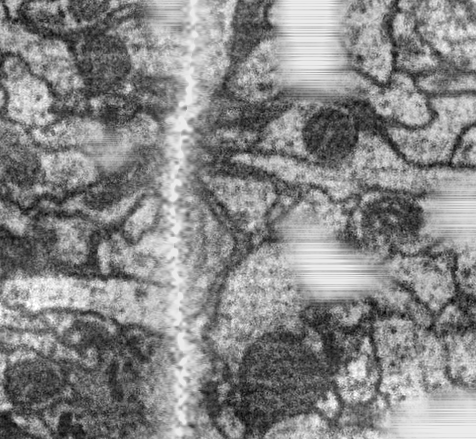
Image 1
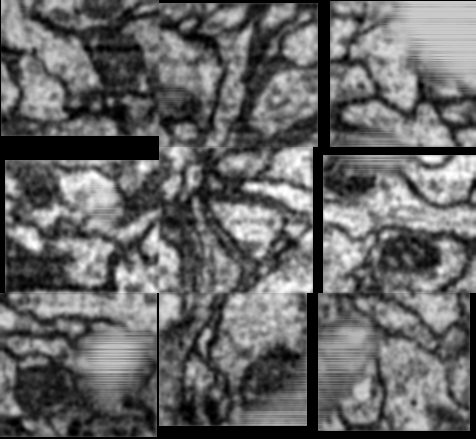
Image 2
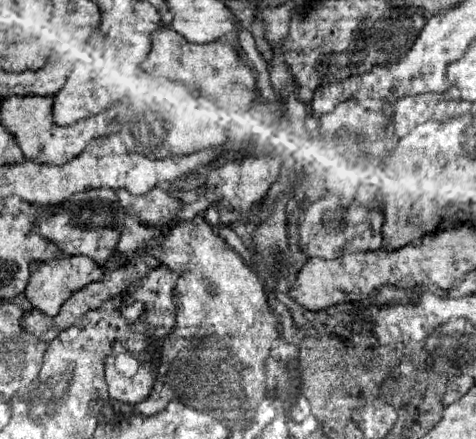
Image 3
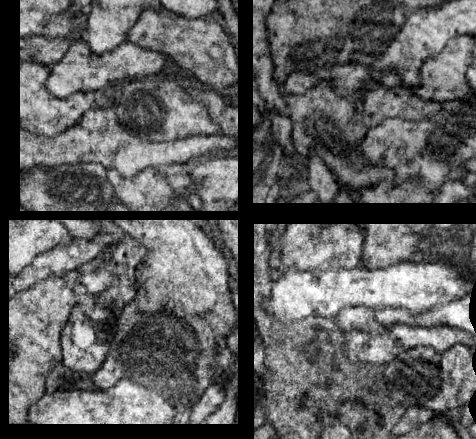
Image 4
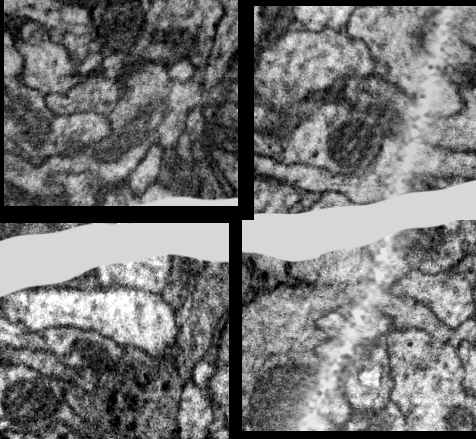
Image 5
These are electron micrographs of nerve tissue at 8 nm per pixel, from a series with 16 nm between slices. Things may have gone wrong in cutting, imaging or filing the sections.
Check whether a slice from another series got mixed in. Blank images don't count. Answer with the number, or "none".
none

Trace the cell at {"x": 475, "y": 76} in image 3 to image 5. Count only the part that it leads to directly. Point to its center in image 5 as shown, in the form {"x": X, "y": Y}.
{"x": 47, "y": 67}

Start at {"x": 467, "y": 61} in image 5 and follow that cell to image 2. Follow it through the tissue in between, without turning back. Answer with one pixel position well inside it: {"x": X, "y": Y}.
{"x": 438, "y": 85}

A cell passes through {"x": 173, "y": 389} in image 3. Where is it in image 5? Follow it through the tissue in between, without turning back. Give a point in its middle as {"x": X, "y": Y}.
{"x": 290, "y": 394}

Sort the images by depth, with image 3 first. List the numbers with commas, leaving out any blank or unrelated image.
3, 4, 2, 1, 5

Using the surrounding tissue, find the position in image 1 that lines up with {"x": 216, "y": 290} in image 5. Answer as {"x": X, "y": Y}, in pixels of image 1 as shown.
{"x": 214, "y": 250}

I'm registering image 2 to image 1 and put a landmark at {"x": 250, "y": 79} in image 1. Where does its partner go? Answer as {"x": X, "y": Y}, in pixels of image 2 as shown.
{"x": 264, "y": 111}

